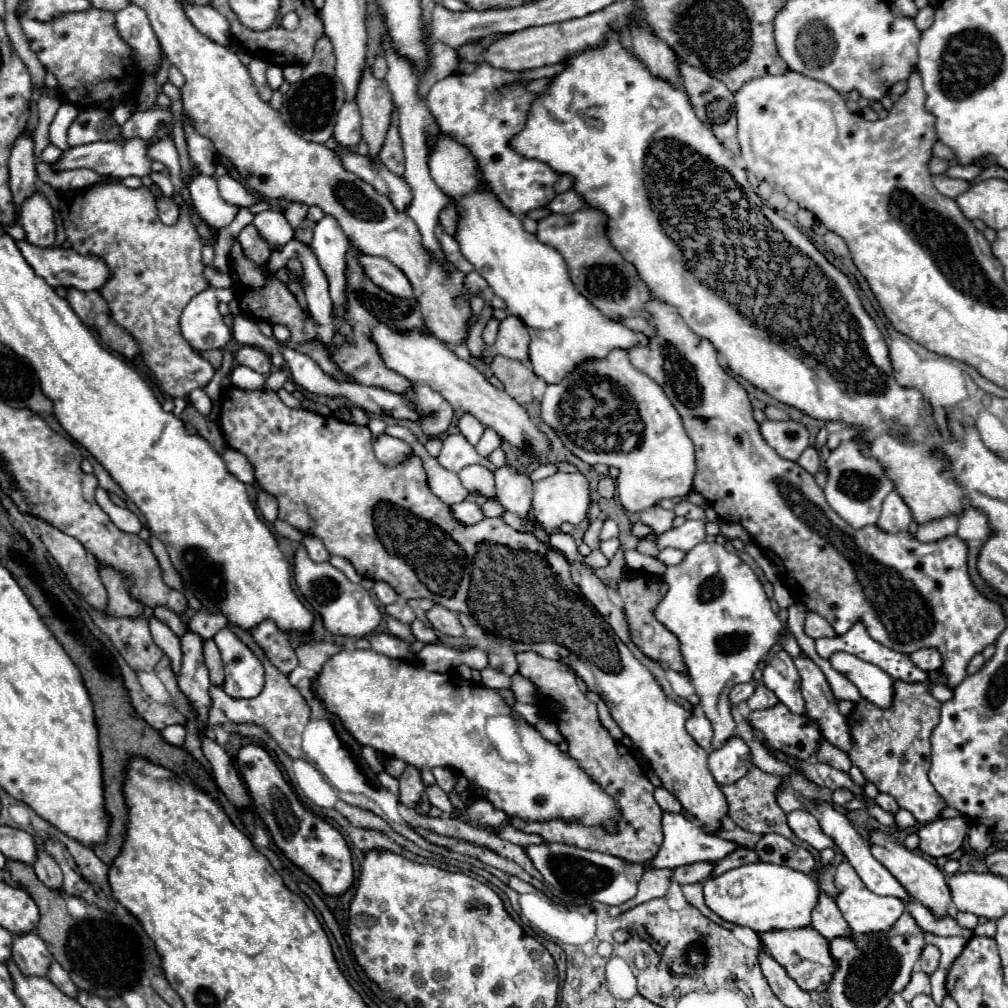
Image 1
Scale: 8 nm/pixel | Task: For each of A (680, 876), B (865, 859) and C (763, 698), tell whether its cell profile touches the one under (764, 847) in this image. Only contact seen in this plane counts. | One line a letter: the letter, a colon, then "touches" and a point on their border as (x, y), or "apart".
A: apart
B: apart
C: apart

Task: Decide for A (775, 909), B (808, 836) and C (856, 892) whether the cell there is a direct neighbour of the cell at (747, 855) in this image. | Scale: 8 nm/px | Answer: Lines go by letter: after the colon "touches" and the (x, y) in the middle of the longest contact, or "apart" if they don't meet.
A: touches (734, 867)
B: apart
C: apart

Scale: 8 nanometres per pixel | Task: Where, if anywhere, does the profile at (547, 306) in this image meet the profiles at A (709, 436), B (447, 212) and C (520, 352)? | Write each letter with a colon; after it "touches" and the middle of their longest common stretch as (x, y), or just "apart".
A: touches (640, 346)
B: touches (456, 217)
C: touches (527, 331)

